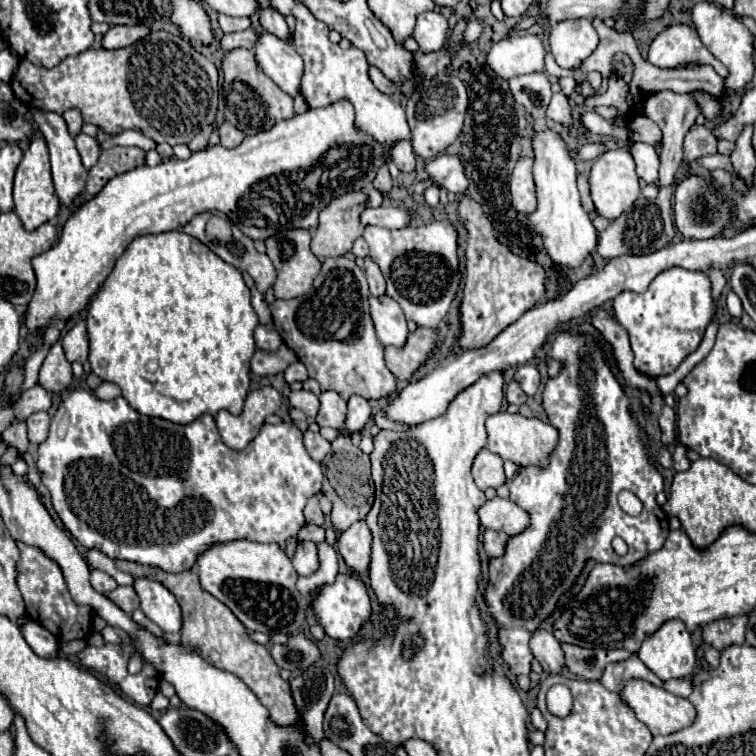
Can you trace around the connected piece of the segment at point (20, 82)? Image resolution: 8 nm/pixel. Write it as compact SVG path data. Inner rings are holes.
M164 30L152 32L148 38L136 42L136 44L132 44L132 46L128 46L128 48L120 48L120 50L104 50L104 48L98 48L98 50L84 50L84 52L80 52L80 54L76 54L76 56L64 58L64 60L62 60L58 66L54 66L54 68L36 66L36 64L32 64L32 62L28 62L28 64L24 66L24 60L22 60L22 62L18 64L18 70L16 70L16 74L14 74L10 86L12 86L14 94L16 94L24 104L28 104L28 106L42 108L42 110L52 110L52 112L58 112L58 114L62 114L62 112L66 112L66 110L70 110L70 108L78 108L78 110L82 112L82 116L84 116L84 122L90 120L94 126L98 126L98 128L104 130L106 134L120 134L122 130L132 128L132 130L140 130L144 136L152 138L152 140L158 142L158 144L160 144L160 142L168 142L170 146L188 144L188 142L200 132L202 126L214 124L214 116L216 116L216 110L218 110L218 92L220 92L220 88L218 88L218 68L214 66L214 62L210 62L204 54L200 54L198 50L194 50L192 44L190 44L188 40L184 40L182 36L172 36L172 34L164 32Z

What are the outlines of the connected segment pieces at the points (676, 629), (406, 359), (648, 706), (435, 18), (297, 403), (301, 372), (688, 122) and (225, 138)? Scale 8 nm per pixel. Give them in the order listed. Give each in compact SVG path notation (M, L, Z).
M668 620L650 634L642 642L638 658L664 682L670 678L688 678L696 670L696 650L680 620Z
M418 326L414 332L408 334L408 342L396 350L396 346L386 346L384 348L384 358L388 370L400 378L408 380L412 372L422 366L422 362L428 358L432 348L436 346L436 334L430 328Z
M628 680L624 690L620 692L620 696L634 710L638 720L644 722L650 728L650 732L654 736L658 736L658 734L662 734L662 736L674 734L674 732L690 726L696 720L696 708L692 706L692 702L688 702L682 696L670 694L668 690L658 688L658 686L650 684L650 682L644 682L644 680Z
M424 12L416 20L412 38L418 42L422 52L432 52L442 48L442 44L446 42L446 34L448 34L446 18L438 12Z
M298 390L298 392L290 392L288 402L290 402L290 406L292 406L292 408L302 410L302 412L304 412L306 416L310 416L310 418L314 418L314 416L316 416L318 406L320 406L318 396L316 396L316 394L312 394L310 390Z
M300 360L292 362L292 364L290 364L290 366L284 370L284 378L286 378L286 382L288 384L291 384L295 381L304 382L304 380L308 378L308 371L306 366L304 366Z
M672 90L668 92L658 92L658 94L652 94L648 96L646 104L642 106L642 112L654 120L660 130L662 130L662 142L664 142L664 148L662 148L662 154L660 154L660 176L658 176L658 186L664 188L664 186L670 186L674 182L674 176L678 172L678 168L682 166L682 142L684 142L684 136L686 132L690 130L690 126L694 124L696 116L700 114L700 108L696 106L696 102L692 100L690 94L676 94Z
M228 120L222 122L222 126L218 128L218 134L220 134L220 144L226 146L226 148L238 146L244 140L244 136L246 136L242 130L238 130L236 126L232 126Z

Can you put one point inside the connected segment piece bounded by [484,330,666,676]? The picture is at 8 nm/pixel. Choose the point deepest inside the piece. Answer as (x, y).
(572, 501)

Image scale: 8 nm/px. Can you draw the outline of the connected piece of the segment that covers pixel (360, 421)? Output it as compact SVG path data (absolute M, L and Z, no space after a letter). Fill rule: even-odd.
M352 396L348 400L348 422L344 422L344 426L348 426L348 434L362 430L370 418L372 418L372 408L368 400L360 396Z

